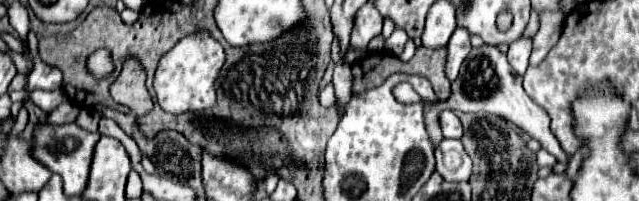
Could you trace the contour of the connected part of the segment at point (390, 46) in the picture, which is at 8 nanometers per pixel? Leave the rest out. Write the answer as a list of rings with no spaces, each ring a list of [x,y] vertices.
[[[395,29],[393,35],[385,41],[385,51],[399,57],[399,53],[403,53],[403,47],[405,47],[407,39],[409,37],[407,37],[407,33],[403,33],[403,29]]]

